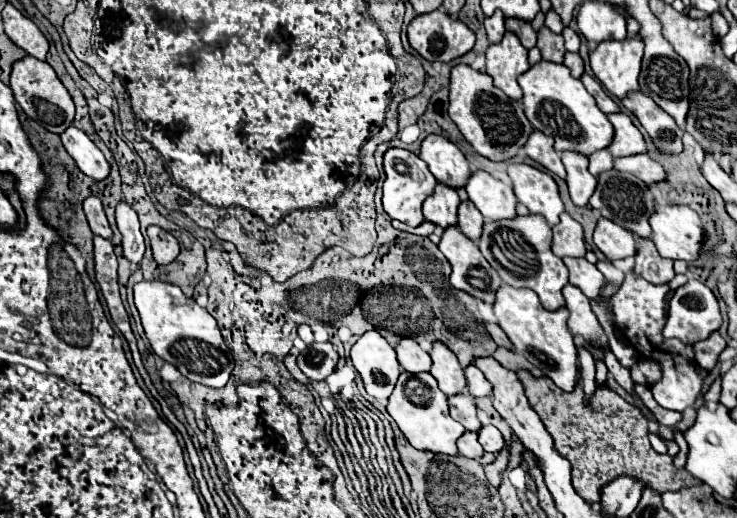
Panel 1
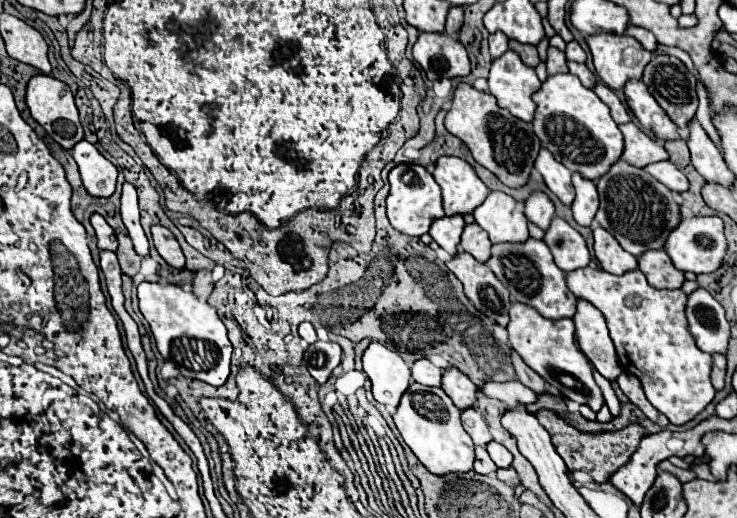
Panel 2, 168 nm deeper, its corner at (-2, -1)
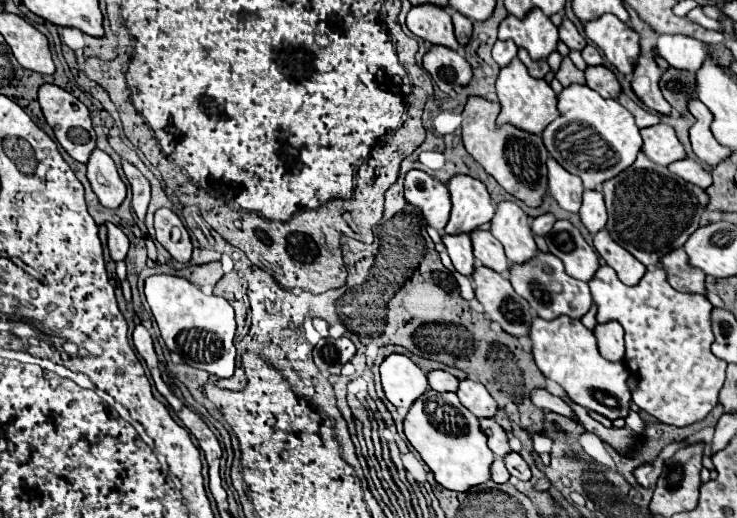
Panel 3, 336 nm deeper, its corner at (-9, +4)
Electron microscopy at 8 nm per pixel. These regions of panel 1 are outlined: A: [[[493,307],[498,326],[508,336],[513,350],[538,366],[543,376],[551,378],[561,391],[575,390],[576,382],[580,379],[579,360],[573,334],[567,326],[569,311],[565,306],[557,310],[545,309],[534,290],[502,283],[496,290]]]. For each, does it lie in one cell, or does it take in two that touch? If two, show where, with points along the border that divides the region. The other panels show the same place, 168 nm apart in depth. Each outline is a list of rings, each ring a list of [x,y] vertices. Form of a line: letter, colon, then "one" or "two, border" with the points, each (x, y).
A: one

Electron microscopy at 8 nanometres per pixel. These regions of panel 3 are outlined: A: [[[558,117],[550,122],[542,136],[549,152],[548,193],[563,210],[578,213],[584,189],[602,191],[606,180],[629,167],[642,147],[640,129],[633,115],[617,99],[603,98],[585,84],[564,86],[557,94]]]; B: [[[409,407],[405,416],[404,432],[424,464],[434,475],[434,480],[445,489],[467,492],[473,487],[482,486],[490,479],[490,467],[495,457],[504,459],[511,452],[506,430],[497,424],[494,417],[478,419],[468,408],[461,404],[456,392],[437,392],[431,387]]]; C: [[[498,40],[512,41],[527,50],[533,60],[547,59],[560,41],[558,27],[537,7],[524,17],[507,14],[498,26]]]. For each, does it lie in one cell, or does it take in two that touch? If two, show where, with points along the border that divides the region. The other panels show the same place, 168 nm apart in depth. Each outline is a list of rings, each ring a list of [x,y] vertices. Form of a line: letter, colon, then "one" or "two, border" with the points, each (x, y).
A: two, border (550, 157), (552, 156), (566, 169), (574, 173), (581, 180), (584, 188)
B: two, border (479, 419), (479, 427), (487, 440), (488, 447), (496, 456)
C: one

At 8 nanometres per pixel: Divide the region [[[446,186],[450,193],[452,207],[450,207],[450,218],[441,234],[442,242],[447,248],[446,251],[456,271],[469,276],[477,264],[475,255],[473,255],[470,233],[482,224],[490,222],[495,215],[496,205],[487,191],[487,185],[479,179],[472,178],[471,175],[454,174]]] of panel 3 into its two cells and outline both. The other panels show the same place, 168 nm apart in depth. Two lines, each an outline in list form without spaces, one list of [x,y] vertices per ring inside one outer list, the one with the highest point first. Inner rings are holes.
[[[454,174],[446,186],[452,207],[444,233],[470,234],[482,224],[490,222],[495,215],[496,205],[487,191],[487,185],[481,180],[468,174]]]
[[[442,232],[442,242],[447,248],[448,255],[453,262],[456,271],[469,276],[477,264],[475,255],[473,255],[473,247],[471,245],[470,234],[460,232],[456,234],[448,234]]]

